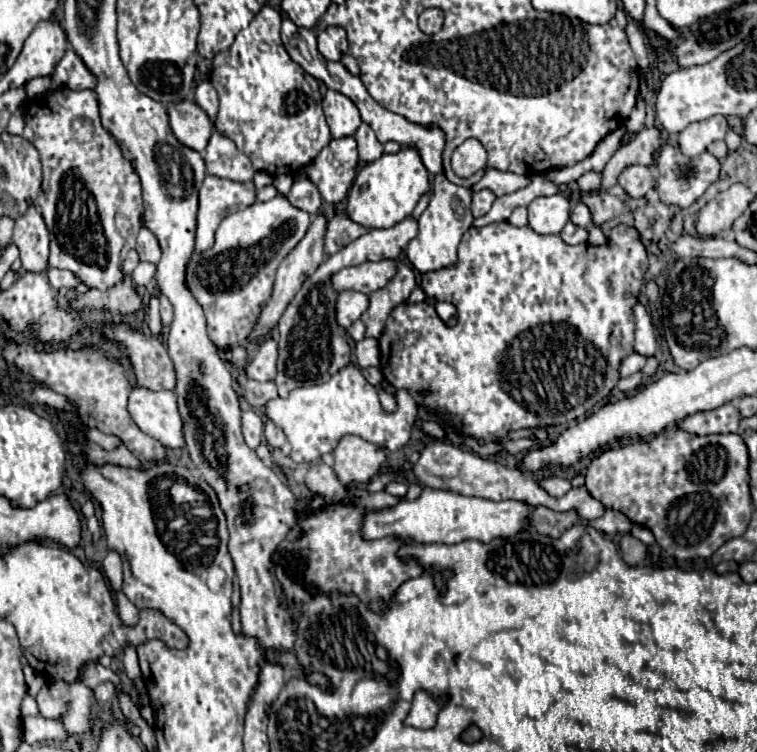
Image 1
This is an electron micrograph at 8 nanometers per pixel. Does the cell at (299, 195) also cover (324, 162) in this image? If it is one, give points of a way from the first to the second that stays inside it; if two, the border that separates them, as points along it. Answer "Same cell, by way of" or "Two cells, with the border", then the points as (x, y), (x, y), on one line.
Two cells, with the border (296, 180), (307, 178), (308, 180), (310, 180), (311, 183), (314, 183), (314, 186), (318, 189), (318, 192), (321, 194), (323, 203), (325, 205)

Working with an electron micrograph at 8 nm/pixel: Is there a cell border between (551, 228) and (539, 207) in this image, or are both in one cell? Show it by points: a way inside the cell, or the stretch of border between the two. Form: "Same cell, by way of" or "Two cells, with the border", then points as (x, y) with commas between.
Same cell, by way of (552, 220)

